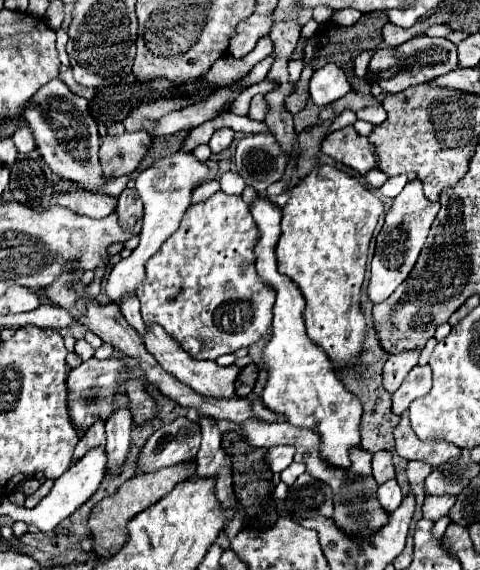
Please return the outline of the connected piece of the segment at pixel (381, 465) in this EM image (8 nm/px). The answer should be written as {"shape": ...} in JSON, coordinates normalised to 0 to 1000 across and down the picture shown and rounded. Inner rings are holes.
{"shape":[[[790,791],[777,798],[777,809],[773,809],[773,826],[777,826],[777,837],[785,847],[802,847],[810,840],[823,837],[823,819],[819,819],[819,809],[815,809],[815,795],[802,795],[802,791]]]}

